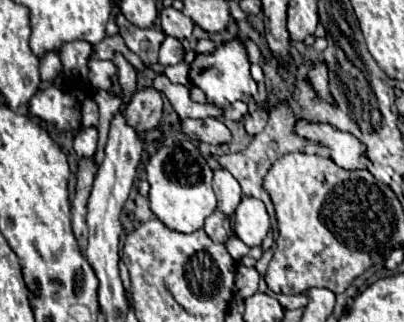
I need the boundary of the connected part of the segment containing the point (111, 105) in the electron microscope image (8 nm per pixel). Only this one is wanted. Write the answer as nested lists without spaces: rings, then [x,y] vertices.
[[[96,89],[94,91],[94,101],[98,105],[98,131],[100,131],[100,139],[98,139],[98,149],[94,155],[94,163],[100,165],[104,159],[104,147],[106,147],[106,139],[108,139],[108,127],[110,121],[114,117],[114,113],[120,109],[122,99],[118,95],[114,95],[112,91],[104,91],[104,89]]]

